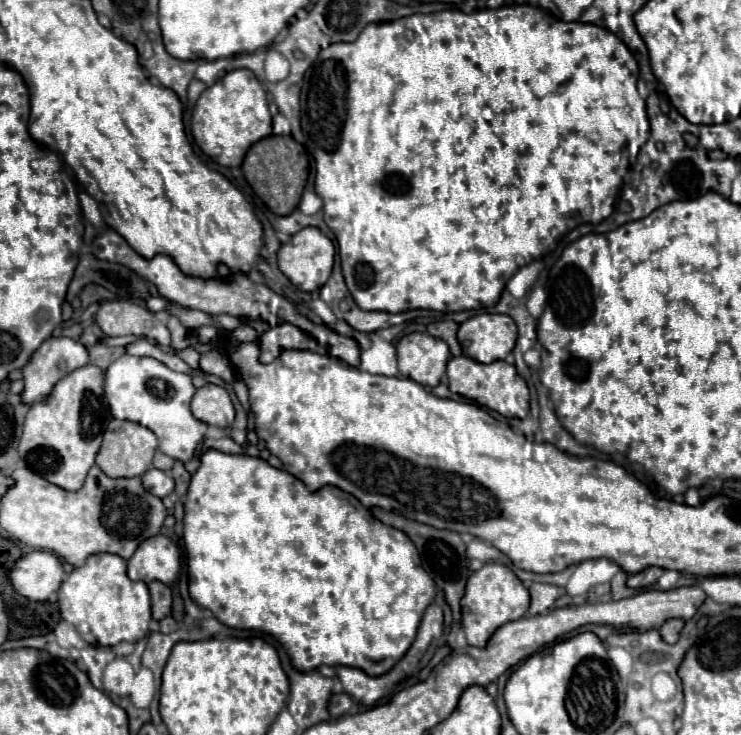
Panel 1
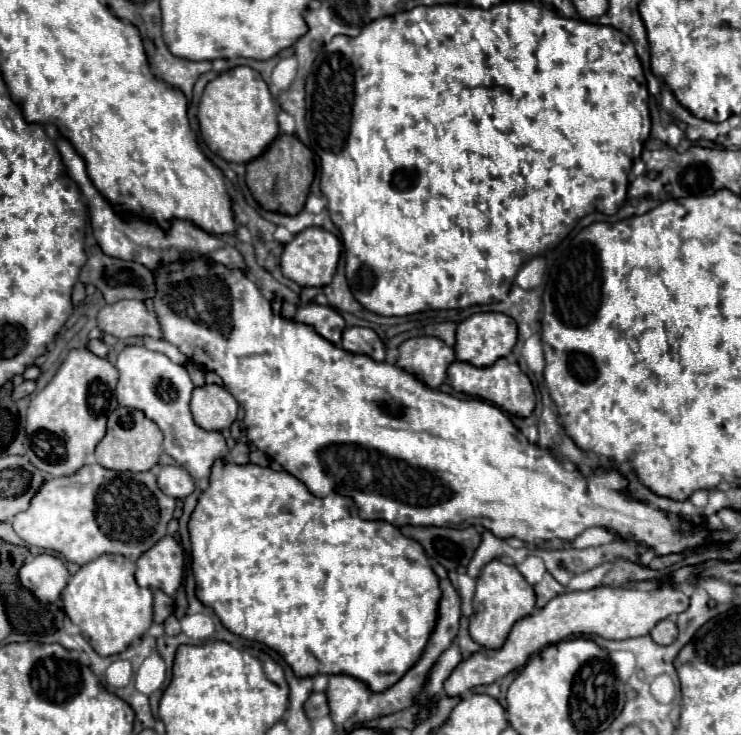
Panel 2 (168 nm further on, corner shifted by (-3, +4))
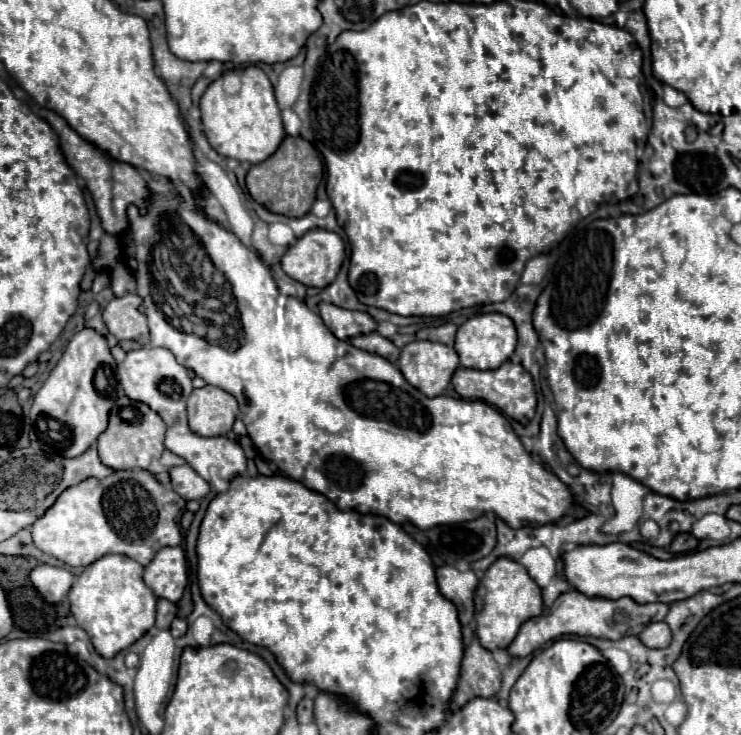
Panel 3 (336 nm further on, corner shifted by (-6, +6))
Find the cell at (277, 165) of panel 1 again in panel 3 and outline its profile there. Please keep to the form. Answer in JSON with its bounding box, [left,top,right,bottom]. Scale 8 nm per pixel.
[247,137,323,217]

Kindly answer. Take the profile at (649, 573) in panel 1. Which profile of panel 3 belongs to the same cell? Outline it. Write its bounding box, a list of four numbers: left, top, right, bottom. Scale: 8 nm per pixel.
[669,533,699,553]

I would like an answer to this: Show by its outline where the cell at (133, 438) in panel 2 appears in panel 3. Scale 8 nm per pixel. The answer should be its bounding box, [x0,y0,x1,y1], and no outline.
[97,395,165,469]

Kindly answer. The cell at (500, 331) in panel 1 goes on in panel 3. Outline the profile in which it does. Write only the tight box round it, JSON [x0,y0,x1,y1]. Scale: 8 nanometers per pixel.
[455,313,517,369]

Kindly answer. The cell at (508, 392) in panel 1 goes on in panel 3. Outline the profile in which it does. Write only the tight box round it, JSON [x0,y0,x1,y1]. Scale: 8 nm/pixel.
[453,361,535,425]

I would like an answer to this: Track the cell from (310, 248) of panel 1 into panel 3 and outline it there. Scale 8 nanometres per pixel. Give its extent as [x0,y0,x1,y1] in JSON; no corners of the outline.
[281,229,345,289]

